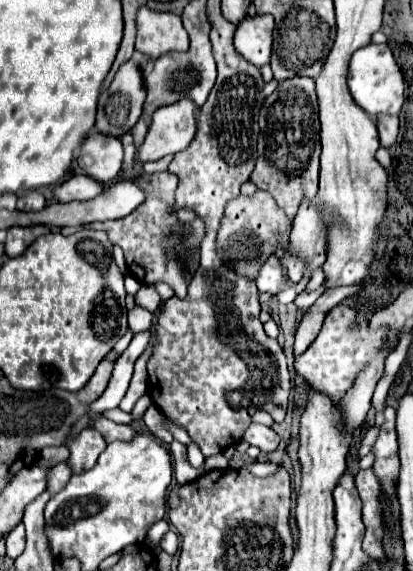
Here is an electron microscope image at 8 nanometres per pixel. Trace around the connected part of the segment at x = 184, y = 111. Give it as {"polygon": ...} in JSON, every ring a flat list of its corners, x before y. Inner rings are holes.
{"polygon":[[191,99,159,107,153,113,153,123,137,151,137,157,147,163,187,149,197,131,199,109,201,107,197,107]]}

